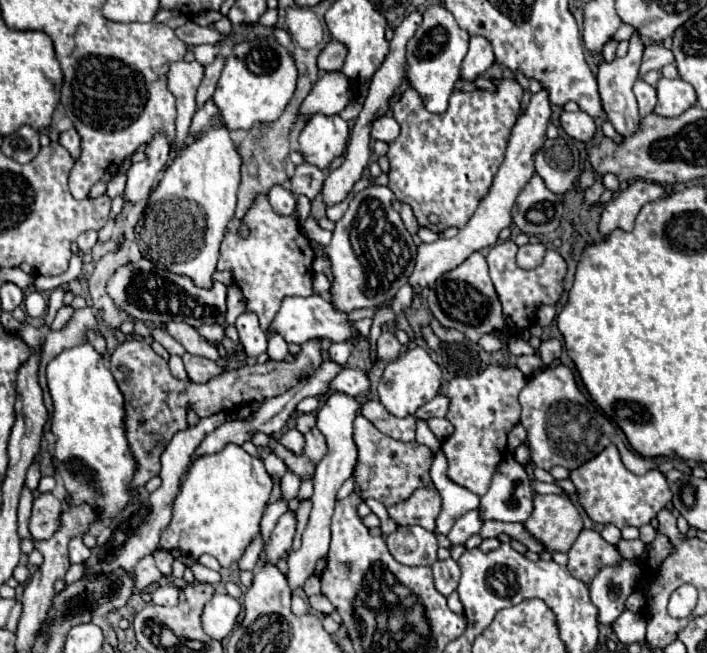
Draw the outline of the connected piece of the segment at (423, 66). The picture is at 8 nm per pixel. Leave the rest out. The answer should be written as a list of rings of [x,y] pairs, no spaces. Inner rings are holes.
[[[433,4],[425,10],[421,26],[415,30],[415,36],[407,42],[405,54],[405,78],[411,88],[415,88],[423,100],[423,106],[431,114],[443,114],[455,82],[459,80],[459,66],[467,54],[469,34],[455,24],[455,18],[443,4]]]

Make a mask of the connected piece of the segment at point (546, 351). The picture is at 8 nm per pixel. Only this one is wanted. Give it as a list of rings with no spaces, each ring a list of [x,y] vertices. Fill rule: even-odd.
[[[547,340],[547,342],[541,342],[541,346],[539,346],[539,356],[541,356],[543,364],[549,366],[555,358],[561,356],[561,342],[559,342],[559,340]]]

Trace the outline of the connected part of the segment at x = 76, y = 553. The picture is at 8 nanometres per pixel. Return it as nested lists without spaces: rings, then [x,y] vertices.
[[[73,538],[69,542],[69,560],[71,564],[79,564],[79,562],[85,562],[89,558],[89,548],[83,544],[81,538]]]

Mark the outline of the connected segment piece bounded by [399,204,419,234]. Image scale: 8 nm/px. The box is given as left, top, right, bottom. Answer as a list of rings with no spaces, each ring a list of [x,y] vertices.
[[[403,204],[401,206],[401,220],[403,220],[403,224],[407,226],[407,230],[411,232],[411,234],[415,234],[417,232],[417,218],[415,218],[415,214],[413,214],[413,210],[411,210],[411,206],[409,204]]]

